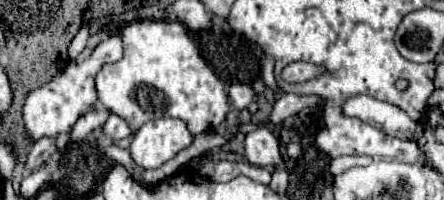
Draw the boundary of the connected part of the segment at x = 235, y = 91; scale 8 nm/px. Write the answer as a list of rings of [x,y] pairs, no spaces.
[[[231,85],[229,87],[229,99],[231,99],[233,107],[247,109],[249,103],[259,99],[259,95],[255,93],[255,89],[251,85]]]

